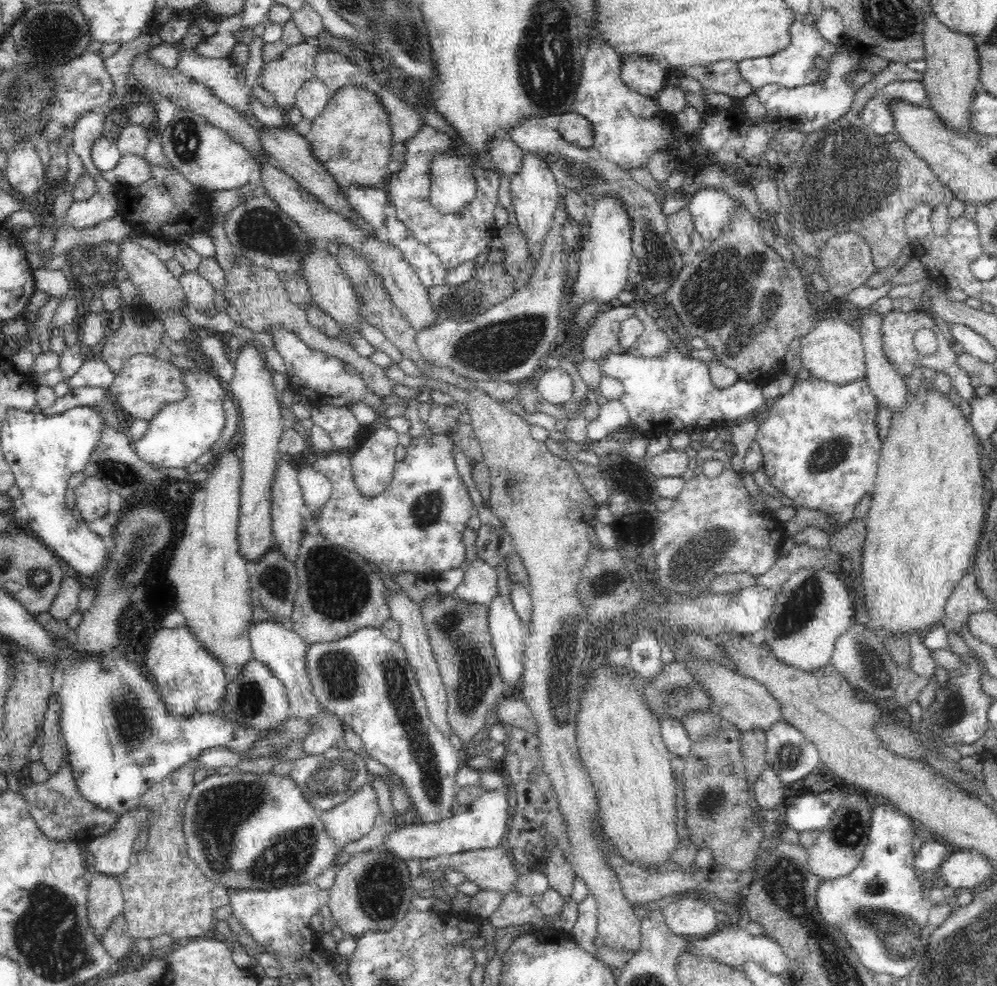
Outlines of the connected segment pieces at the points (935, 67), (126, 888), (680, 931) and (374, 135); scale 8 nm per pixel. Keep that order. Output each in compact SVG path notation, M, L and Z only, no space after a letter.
M932 11L924 14L924 23L923 42L926 50L924 59L928 66L923 71L920 82L924 85L929 106L952 130L973 130L968 122L968 112L969 107L972 106L973 95L980 87L980 62L974 37L964 32L952 31L951 28L940 23Z
M190 760L186 765L178 768L174 773L166 776L164 780L150 786L146 794L142 794L138 806L148 809L149 812L149 837L142 850L137 855L139 868L128 870L120 876L122 887L123 910L122 914L128 921L128 932L136 942L140 938L156 938L160 934L167 934L173 938L214 938L216 918L214 910L229 904L227 889L222 884L216 884L200 870L200 867L190 858L186 839L183 833L184 808L192 792L194 781L193 774L196 760Z
M674 895L672 902L661 910L665 923L678 936L700 939L713 934L718 926L716 910L702 899Z
M348 84L331 95L328 104L311 122L310 131L306 138L312 148L312 155L320 160L324 168L335 178L336 184L343 194L347 194L352 184L357 186L378 186L382 180L390 177L387 164L390 162L392 143L392 129L386 106L379 101L379 95L360 84Z

